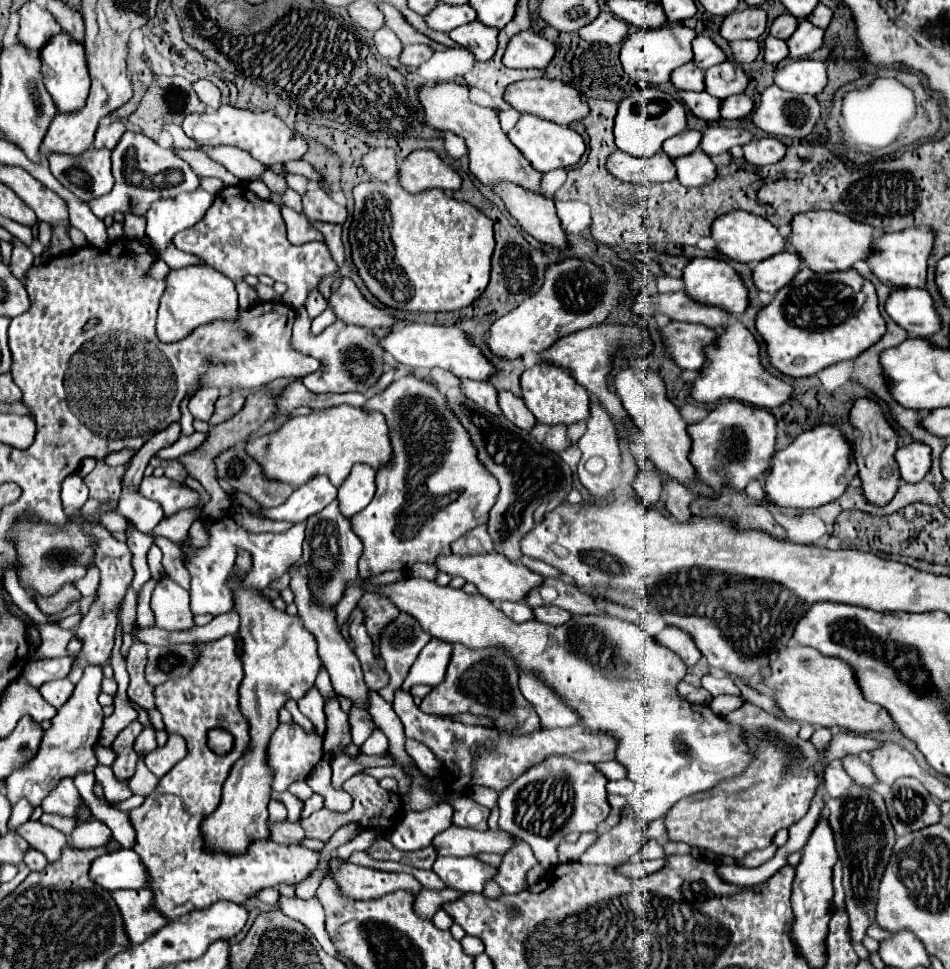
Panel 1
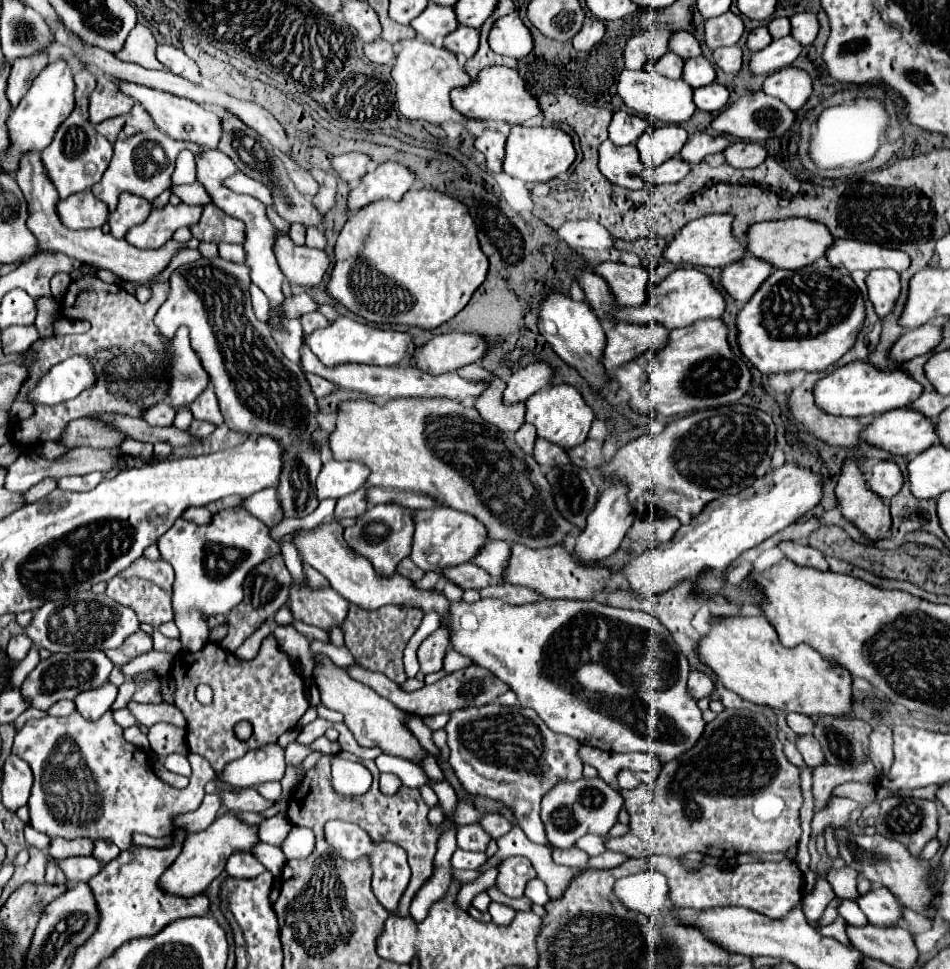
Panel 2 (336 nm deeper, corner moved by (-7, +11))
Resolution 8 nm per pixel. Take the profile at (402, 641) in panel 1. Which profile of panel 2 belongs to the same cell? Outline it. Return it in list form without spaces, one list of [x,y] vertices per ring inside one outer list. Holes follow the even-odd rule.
[[[440,627],[428,639],[422,641],[418,649],[418,661],[424,673],[434,673],[442,669],[442,661],[448,645],[450,645],[450,631],[446,627]]]

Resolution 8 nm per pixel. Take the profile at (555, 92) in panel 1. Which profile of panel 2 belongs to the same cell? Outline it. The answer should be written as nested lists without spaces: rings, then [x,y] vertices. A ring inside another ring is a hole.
[[[498,65],[482,69],[482,73],[478,73],[478,77],[470,85],[452,89],[450,101],[452,107],[460,111],[464,117],[480,121],[506,121],[510,125],[524,125],[526,121],[540,115],[536,99],[526,91],[526,83],[520,79],[516,69]]]

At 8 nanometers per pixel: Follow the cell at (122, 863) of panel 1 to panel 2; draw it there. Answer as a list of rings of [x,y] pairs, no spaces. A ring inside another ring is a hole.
[[[70,857],[70,859],[62,859],[58,861],[58,867],[64,871],[66,879],[70,883],[76,881],[90,881],[90,877],[94,877],[102,865],[98,865],[98,861],[94,861],[94,857]]]

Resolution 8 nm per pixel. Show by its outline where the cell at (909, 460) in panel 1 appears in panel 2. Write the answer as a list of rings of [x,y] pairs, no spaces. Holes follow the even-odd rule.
[[[878,461],[872,467],[872,477],[868,479],[868,489],[890,503],[890,499],[900,491],[904,477],[894,461]]]

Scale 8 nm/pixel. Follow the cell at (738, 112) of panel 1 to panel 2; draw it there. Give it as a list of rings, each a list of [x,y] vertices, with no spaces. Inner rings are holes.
[[[710,83],[706,87],[700,87],[700,89],[694,89],[694,103],[698,109],[702,111],[718,111],[722,107],[728,105],[728,99],[730,99],[730,93],[724,85],[718,85],[718,83]]]

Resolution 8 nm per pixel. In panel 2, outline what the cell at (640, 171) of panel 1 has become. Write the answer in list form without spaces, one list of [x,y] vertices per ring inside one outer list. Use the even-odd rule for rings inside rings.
[[[606,139],[598,147],[598,155],[600,155],[598,169],[610,183],[626,189],[644,189],[646,183],[642,183],[642,177],[640,177],[644,165],[634,145],[618,147],[610,139]]]

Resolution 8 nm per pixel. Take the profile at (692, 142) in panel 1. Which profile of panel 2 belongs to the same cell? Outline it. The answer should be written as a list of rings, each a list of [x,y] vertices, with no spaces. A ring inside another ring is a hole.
[[[664,125],[664,127],[648,127],[644,135],[636,141],[640,151],[640,159],[646,167],[658,167],[664,161],[676,157],[684,147],[688,133],[680,125]]]

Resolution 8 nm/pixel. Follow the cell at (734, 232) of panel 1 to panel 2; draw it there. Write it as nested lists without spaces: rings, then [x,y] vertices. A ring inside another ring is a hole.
[[[706,215],[696,221],[690,221],[682,231],[668,243],[662,257],[674,265],[694,265],[694,267],[720,267],[738,261],[746,251],[746,245],[734,239],[732,235],[732,217],[730,215]]]

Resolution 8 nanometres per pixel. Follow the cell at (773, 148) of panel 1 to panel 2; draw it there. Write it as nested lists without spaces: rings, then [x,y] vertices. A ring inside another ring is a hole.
[[[736,141],[724,149],[724,159],[728,165],[736,169],[752,169],[764,163],[766,159],[766,149],[758,143],[746,143],[746,141]]]

